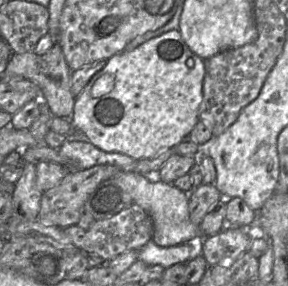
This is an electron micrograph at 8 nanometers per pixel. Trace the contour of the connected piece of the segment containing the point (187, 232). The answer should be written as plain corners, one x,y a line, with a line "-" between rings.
121,171
113,179
121,182
131,195
133,203
139,205
150,216
153,224
153,241
161,247
175,246
201,236
199,226
193,224
189,218
189,193
158,180
156,176
145,177
133,171

